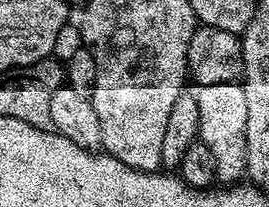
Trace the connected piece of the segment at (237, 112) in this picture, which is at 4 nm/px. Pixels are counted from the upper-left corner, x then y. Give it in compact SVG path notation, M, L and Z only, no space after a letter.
M241 82L204 85L196 91L200 105L200 142L208 145L212 161L216 161L217 182L222 185L234 185L246 174L246 150L248 141L248 100L244 98Z

